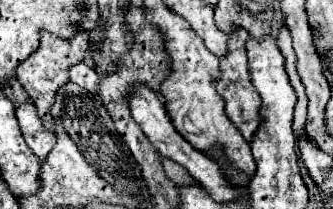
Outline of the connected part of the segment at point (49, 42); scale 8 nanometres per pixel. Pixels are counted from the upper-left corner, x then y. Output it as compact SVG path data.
M42 29L40 47L26 61L22 61L16 69L16 77L18 77L20 85L26 89L26 93L34 101L34 105L38 109L38 115L40 115L40 119L42 119L42 123L48 131L54 131L54 119L50 115L54 95L68 81L68 67L84 61L86 49L90 47L90 39L88 39L88 45L86 45L86 37L88 37L88 33L82 31L82 33L74 33L70 39L64 39L64 37L56 37L56 35Z

